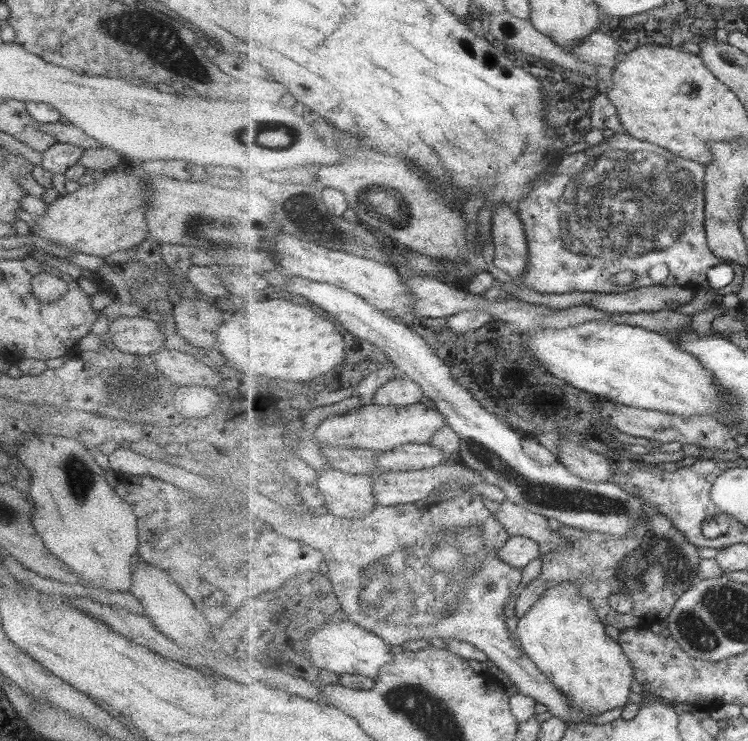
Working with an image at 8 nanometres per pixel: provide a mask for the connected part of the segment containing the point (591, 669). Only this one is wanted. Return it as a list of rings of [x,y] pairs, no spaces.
[[[562,583],[547,590],[518,623],[517,634],[523,649],[545,671],[550,680],[569,696],[575,707],[588,716],[604,714],[614,708],[626,708],[630,704],[628,702],[632,696],[632,684],[637,679],[629,655],[621,643],[608,634],[606,625],[592,599],[576,583]]]

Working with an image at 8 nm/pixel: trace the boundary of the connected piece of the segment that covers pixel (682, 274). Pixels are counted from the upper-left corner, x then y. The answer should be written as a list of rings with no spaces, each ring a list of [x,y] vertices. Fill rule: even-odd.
[[[615,134],[608,138],[606,142],[589,147],[579,153],[566,155],[557,166],[556,170],[531,186],[532,192],[521,202],[519,214],[525,222],[530,243],[530,269],[528,273],[515,282],[521,290],[528,288],[546,294],[566,294],[566,292],[608,292],[608,293],[625,293],[633,291],[635,287],[655,286],[650,272],[658,264],[666,264],[669,267],[671,275],[664,282],[664,286],[684,286],[691,288],[693,291],[712,289],[708,276],[710,270],[720,264],[727,264],[728,261],[718,257],[709,246],[709,234],[707,231],[707,194],[706,194],[706,177],[707,165],[694,159],[687,159],[681,155],[674,154],[674,151],[666,147],[656,145],[651,142],[643,141],[628,134]],[[634,271],[636,273],[636,283],[630,286],[620,286],[612,281],[616,275]]]

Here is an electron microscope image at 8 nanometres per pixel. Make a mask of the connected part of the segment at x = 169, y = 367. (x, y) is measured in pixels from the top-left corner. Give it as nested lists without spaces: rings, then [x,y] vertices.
[[[177,347],[163,348],[152,354],[154,362],[164,376],[179,388],[189,385],[210,386],[220,385],[220,374],[214,368],[196,361],[184,349]]]

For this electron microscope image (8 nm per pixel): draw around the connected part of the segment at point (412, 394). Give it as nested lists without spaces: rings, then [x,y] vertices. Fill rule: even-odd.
[[[401,376],[386,384],[375,398],[375,404],[384,406],[409,407],[422,402],[424,388],[414,380]]]

